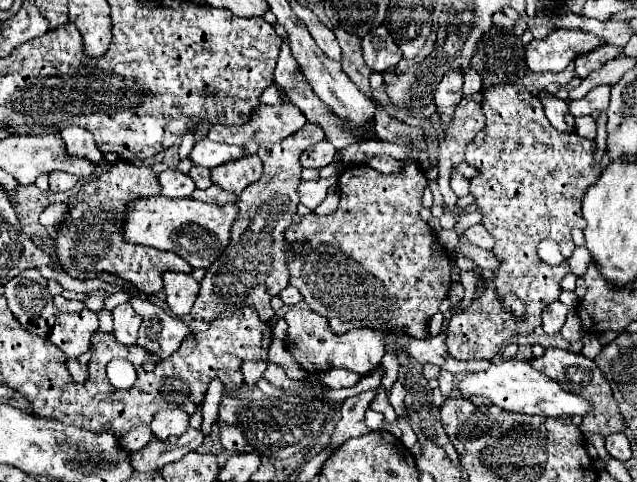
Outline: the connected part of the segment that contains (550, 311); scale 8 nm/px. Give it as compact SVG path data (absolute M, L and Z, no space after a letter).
M554 301L548 307L544 307L544 311L542 311L544 333L550 333L550 335L558 333L566 321L566 313L568 313L568 307L562 305L560 301Z

